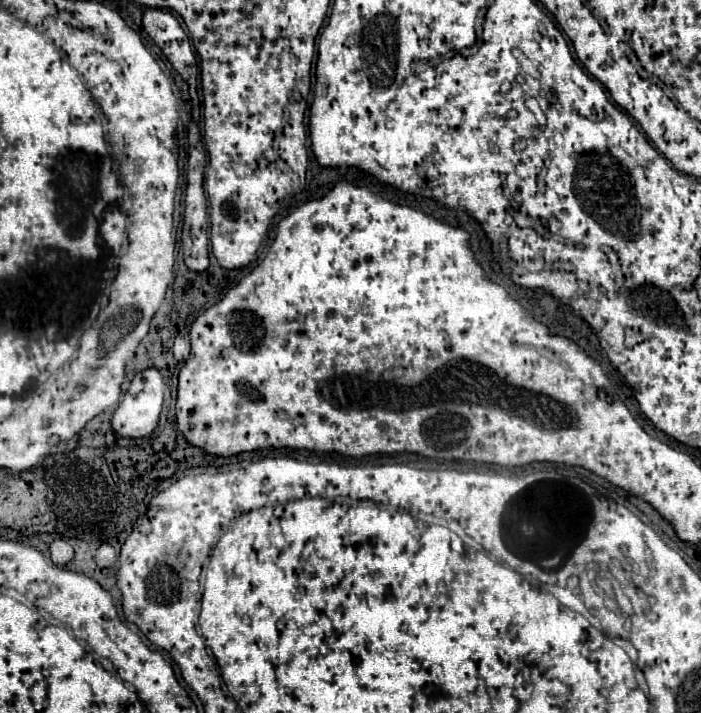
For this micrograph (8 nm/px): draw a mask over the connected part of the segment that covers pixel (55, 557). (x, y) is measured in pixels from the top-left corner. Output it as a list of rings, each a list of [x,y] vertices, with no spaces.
[[[53,540],[49,546],[49,552],[51,552],[51,560],[57,566],[63,566],[73,558],[73,548],[65,540]]]

